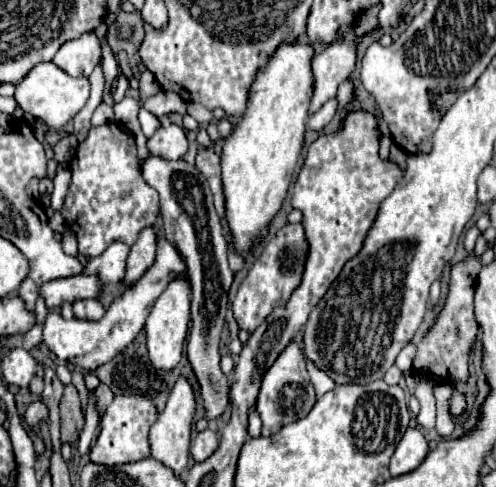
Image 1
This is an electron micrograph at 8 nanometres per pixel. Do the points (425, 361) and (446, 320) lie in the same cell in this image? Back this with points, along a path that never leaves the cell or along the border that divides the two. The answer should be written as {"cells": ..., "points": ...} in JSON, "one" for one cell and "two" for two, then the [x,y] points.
{"cells":"one","points":[[431,340]]}

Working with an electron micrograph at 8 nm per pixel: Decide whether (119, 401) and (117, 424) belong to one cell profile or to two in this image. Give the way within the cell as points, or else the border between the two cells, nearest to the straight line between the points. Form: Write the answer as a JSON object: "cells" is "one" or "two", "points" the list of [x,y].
{"cells":"one","points":[[118,413]]}

